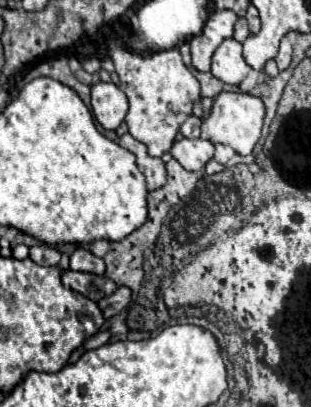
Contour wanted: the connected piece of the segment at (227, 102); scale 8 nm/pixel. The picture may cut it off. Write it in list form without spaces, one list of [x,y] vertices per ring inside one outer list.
[[[221,92],[213,100],[213,108],[209,116],[203,120],[201,126],[201,138],[213,142],[213,144],[227,144],[231,146],[237,154],[251,154],[257,140],[261,138],[261,128],[263,128],[263,102],[253,96],[253,94],[243,94],[243,92]]]

